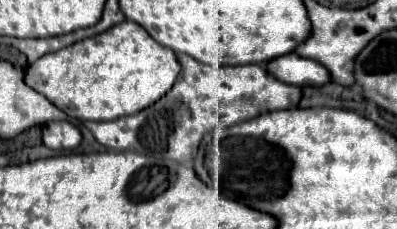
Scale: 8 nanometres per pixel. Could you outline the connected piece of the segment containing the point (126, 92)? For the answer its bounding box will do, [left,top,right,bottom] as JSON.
[26,21,180,121]

